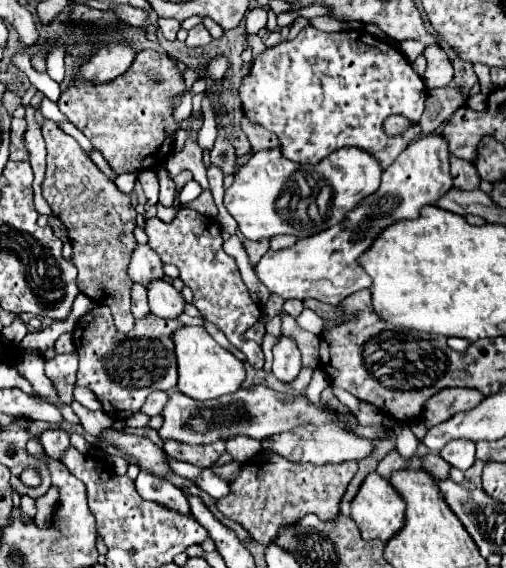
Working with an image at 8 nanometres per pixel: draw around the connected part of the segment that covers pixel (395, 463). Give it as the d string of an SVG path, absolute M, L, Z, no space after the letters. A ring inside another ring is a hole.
M394 448L394 450L390 450L390 452L380 460L380 464L378 464L376 470L378 470L380 476L390 478L390 472L392 472L392 470L404 468L404 466L408 466L408 462L410 462L410 458L402 458L400 452Z

